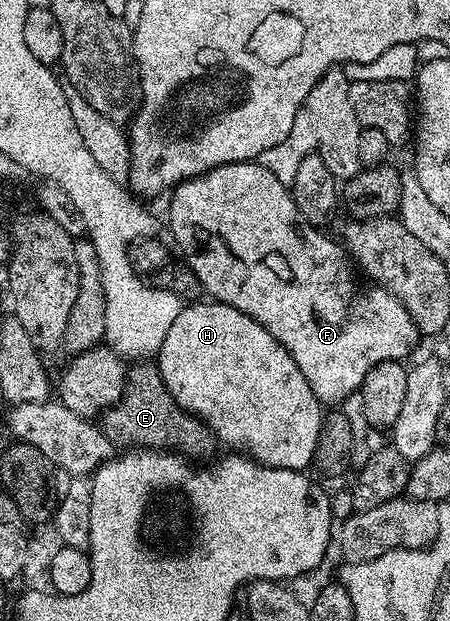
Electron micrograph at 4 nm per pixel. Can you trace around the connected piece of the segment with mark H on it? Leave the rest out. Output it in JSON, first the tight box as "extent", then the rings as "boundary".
{"extent":[157,301,325,470],"boundary":[[[220,301],[208,302],[208,305],[191,303],[184,307],[177,319],[173,319],[165,343],[161,343],[157,364],[169,395],[177,399],[182,409],[201,418],[222,444],[224,441],[231,445],[227,447],[252,461],[274,469],[306,470],[306,465],[310,466],[315,459],[317,435],[325,412],[317,395],[313,395],[313,387],[305,383],[305,375],[301,375],[301,367],[293,363],[289,351],[285,351],[261,323]]]}

